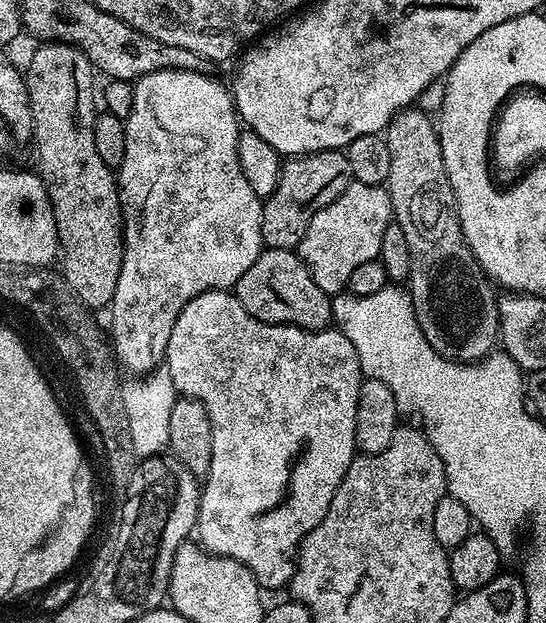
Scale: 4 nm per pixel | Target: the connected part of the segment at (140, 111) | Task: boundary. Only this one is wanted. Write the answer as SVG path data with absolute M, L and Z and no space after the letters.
M163 69L162 71L154 71L147 73L146 76L139 78L133 84L133 106L130 107L130 113L123 118L124 130L126 131L126 155L122 159L118 170L118 184L120 186L120 210L124 216L124 254L122 255L122 271L118 271L118 287L114 287L114 295L112 296L112 304L110 312L112 312L112 333L110 329L110 344L114 350L114 356L121 366L124 365L129 369L129 374L145 375L151 373L165 360L168 352L168 344L170 343L170 335L174 323L178 319L178 315L186 307L186 303L190 303L199 293L207 293L210 289L231 290L238 283L238 279L242 279L242 275L246 275L246 271L250 271L250 263L254 263L254 259L258 259L258 255L262 252L264 240L260 234L260 224L262 223L262 211L264 210L262 198L256 194L254 187L250 187L250 183L246 179L246 175L240 166L240 148L238 147L238 139L242 132L242 122L237 114L234 104L233 94L219 81L216 77L207 77L207 72L198 69Z

